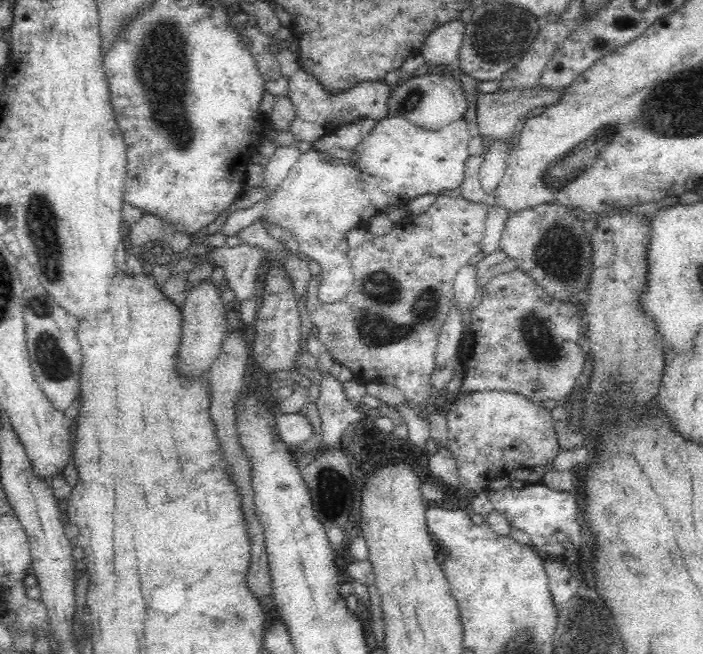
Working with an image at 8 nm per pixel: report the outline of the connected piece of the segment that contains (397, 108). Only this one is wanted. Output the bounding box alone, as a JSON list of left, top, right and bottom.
[387,73,466,130]

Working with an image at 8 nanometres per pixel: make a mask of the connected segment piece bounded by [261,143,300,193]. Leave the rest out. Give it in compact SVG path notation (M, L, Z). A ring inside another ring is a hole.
M297 143L277 147L275 153L263 162L265 169L263 170L264 180L262 180L261 186L266 188L269 193L279 187L299 156L300 151Z

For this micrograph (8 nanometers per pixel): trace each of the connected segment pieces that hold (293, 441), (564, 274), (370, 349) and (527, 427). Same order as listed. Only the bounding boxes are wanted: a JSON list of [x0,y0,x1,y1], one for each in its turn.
[[275,413,314,448],[499,203,592,306],[308,195,488,412],[447,390,561,494]]

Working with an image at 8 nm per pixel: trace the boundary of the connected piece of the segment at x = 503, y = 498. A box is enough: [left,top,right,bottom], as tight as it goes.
[487,482,589,559]

